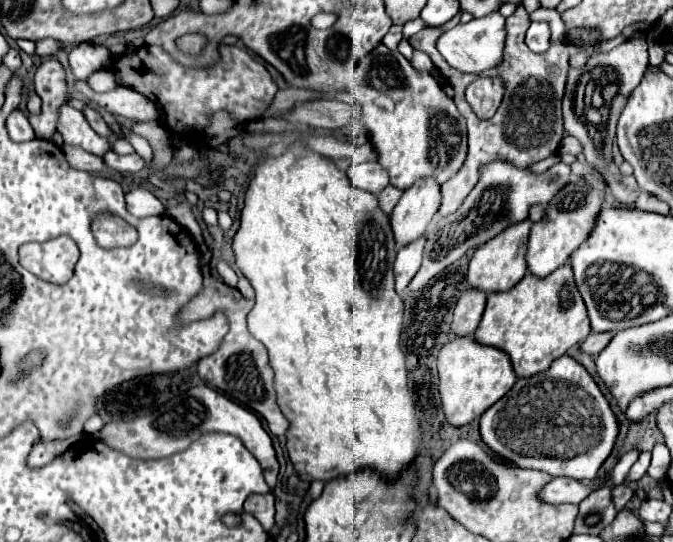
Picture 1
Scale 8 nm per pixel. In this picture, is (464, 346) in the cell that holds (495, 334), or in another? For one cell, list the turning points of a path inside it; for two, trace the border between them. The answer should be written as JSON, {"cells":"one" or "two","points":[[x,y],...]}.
{"cells":"two","points":[[474,335],[479,343],[498,347],[505,351],[511,358],[513,369],[518,378]]}

